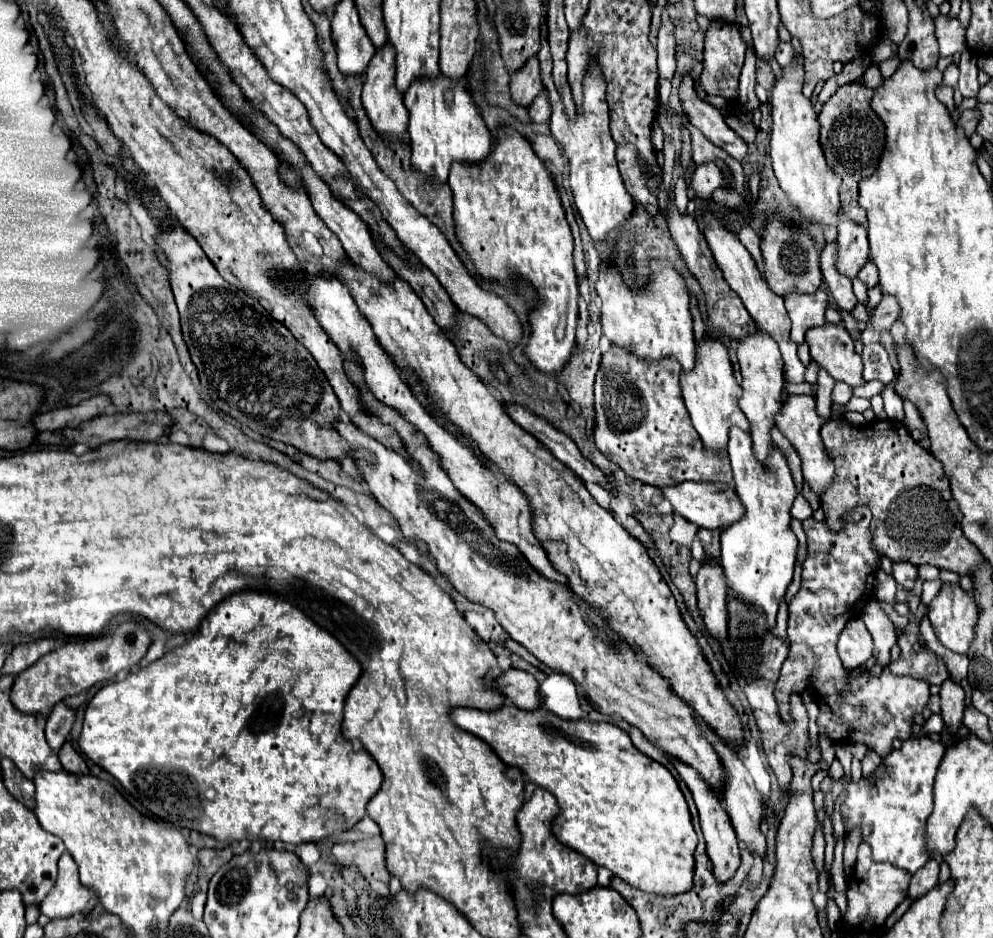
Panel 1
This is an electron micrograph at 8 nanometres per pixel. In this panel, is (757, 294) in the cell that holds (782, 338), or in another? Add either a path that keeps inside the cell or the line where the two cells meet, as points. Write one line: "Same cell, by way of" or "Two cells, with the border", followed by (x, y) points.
Same cell, by way of (776, 316)

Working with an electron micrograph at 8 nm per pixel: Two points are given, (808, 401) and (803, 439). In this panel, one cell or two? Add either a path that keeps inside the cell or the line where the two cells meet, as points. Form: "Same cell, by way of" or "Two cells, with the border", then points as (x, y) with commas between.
Same cell, by way of (798, 412), (800, 438)

